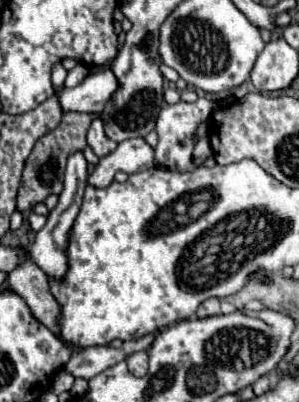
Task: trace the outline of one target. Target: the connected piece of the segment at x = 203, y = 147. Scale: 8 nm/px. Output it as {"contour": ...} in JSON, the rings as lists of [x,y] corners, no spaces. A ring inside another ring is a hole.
{"contour":[[[201,137],[201,139],[197,139],[195,153],[193,153],[195,163],[203,163],[207,155],[211,155],[211,143],[209,143],[209,139],[207,139],[207,137]]]}

